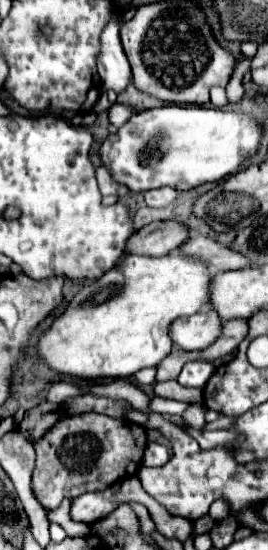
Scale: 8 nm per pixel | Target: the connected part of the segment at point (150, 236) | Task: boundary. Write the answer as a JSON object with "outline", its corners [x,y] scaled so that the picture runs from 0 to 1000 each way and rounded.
{"outline":[[[612,400],[567,404],[522,415],[493,433],[470,458],[530,458],[545,465],[604,465],[657,451],[672,451],[709,429],[709,415],[694,407]]]}

